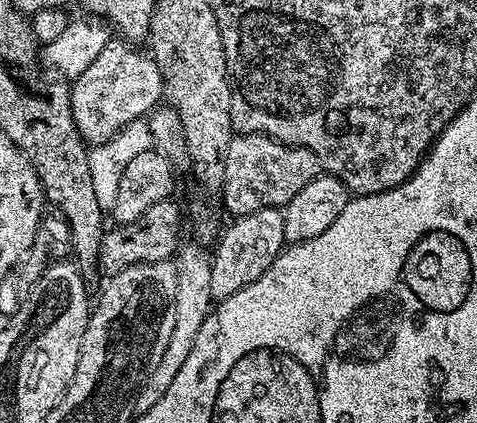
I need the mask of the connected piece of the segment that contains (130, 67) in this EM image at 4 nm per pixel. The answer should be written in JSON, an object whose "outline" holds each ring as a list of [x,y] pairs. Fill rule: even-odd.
{"outline":[[[124,40],[109,41],[86,72],[82,72],[70,86],[70,108],[74,124],[85,143],[109,142],[131,122],[139,122],[161,105],[164,98],[164,77],[156,59],[147,53],[131,50]]]}

